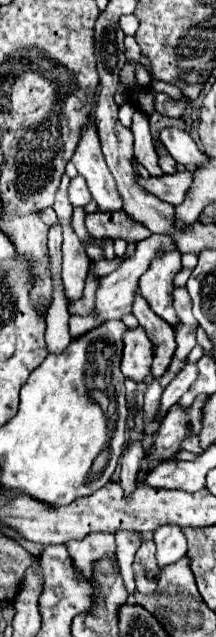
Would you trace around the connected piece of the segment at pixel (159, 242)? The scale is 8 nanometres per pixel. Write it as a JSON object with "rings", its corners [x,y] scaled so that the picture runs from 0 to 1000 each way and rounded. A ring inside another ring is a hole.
{"rings":[[[704,367],[676,377],[639,380],[630,396],[602,405],[583,405],[546,424],[528,424],[519,430],[500,430],[500,433],[481,433],[463,440],[454,458],[444,458],[444,496],[324,496],[324,527],[333,531],[343,527],[380,527],[389,521],[463,512],[481,502],[574,499],[583,493],[611,493],[611,474],[620,474],[620,465],[630,465],[630,446],[639,446],[648,433],[676,427],[676,421],[694,418],[694,411],[722,402],[750,402],[769,396],[796,396],[806,389],[815,389],[815,383],[806,383],[806,377],[787,377],[787,370]]]}

